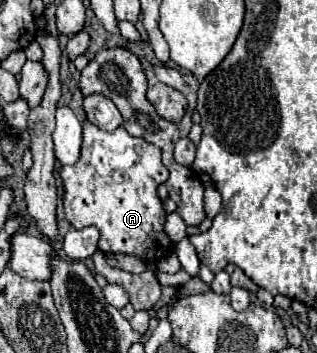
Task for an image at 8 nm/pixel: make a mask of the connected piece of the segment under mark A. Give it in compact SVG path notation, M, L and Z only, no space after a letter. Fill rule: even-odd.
M83 122L83 146L77 164L61 166L63 180L63 208L65 218L73 228L95 226L101 232L99 250L103 254L129 254L143 258L143 262L161 262L171 252L171 238L165 232L165 210L157 196L157 186L169 178L169 170L161 162L161 150L143 138L133 138L123 126L113 132L99 130L91 122Z

